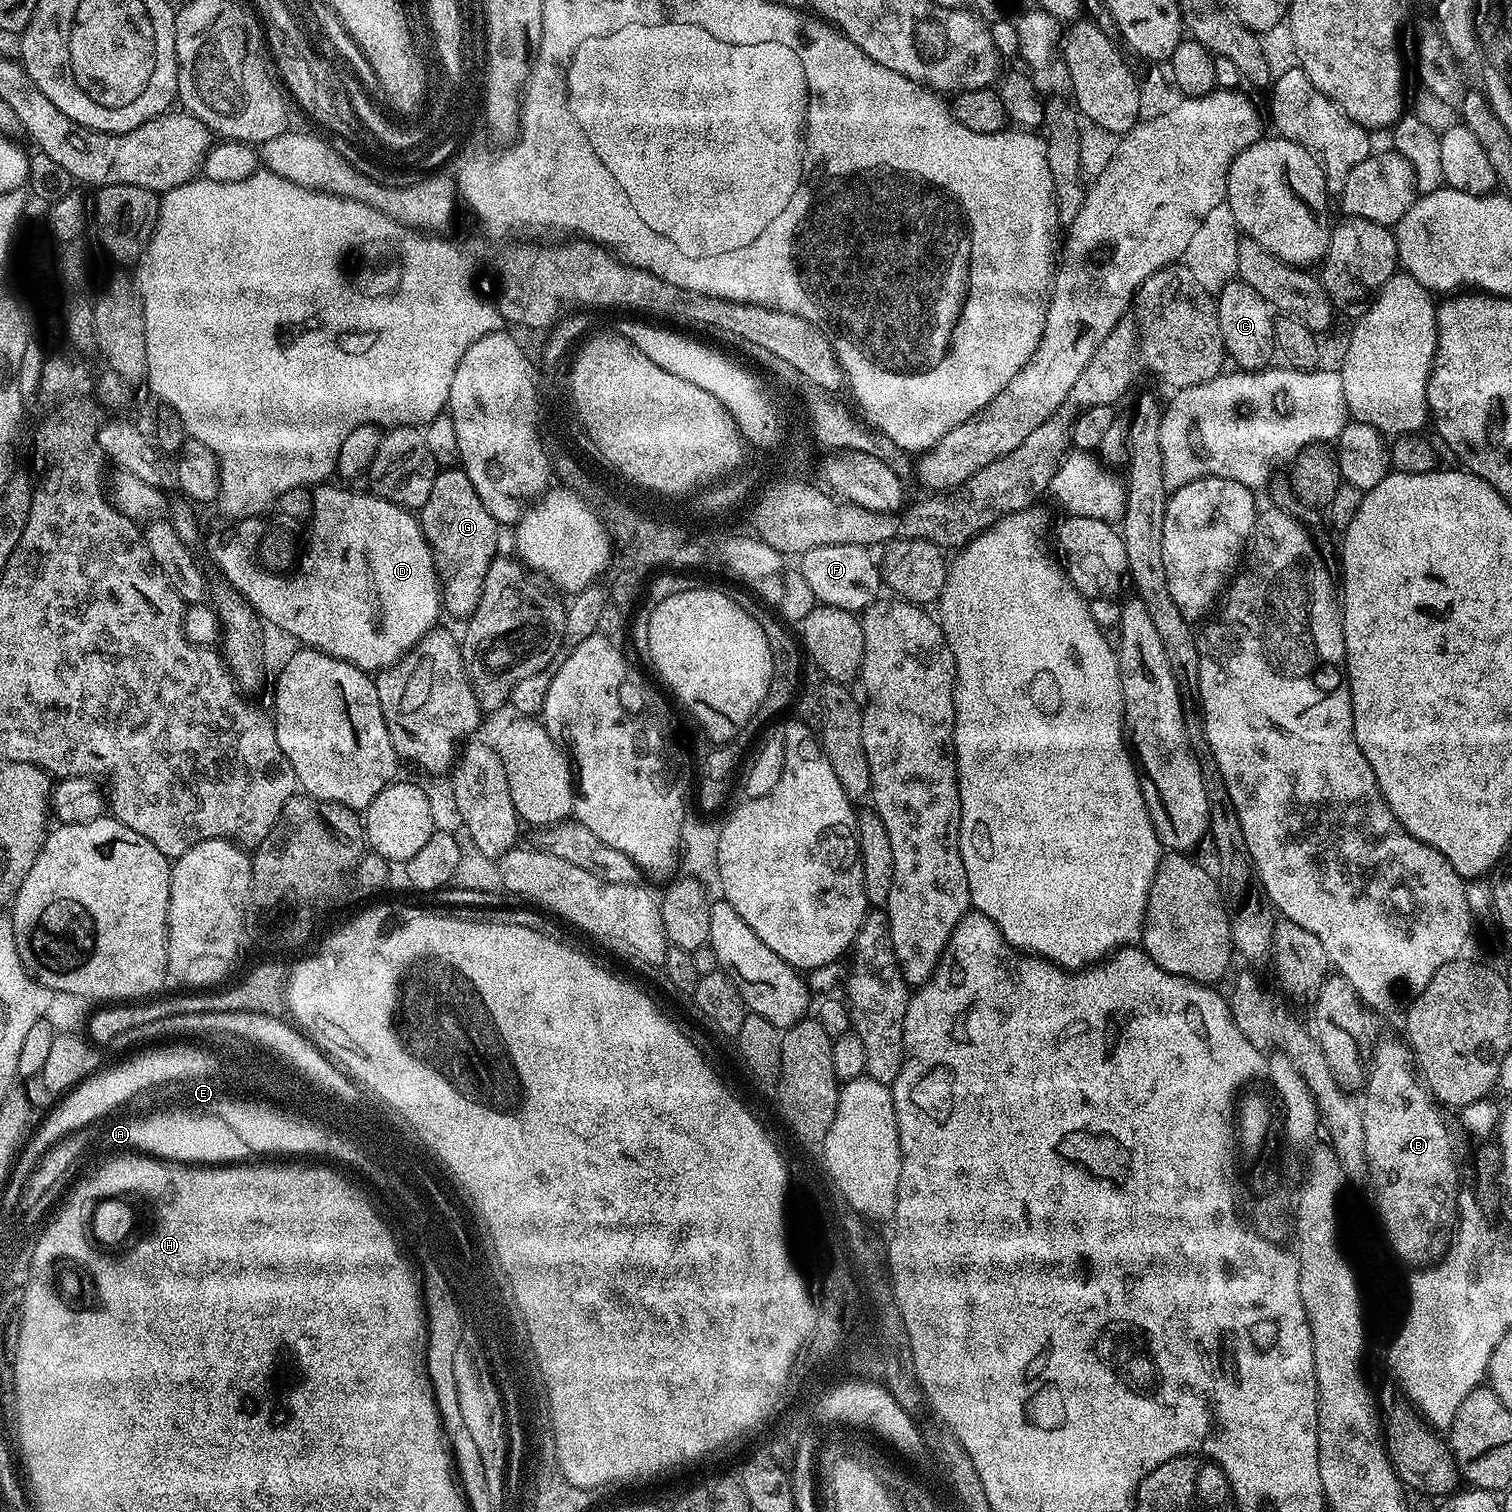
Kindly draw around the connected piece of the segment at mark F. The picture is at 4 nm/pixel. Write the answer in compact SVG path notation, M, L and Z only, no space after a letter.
M863 544L818 546L799 557L798 570L802 578L806 578L810 590L814 590L819 603L838 606L847 612L860 614L864 609L876 603L882 592L880 569L874 556L872 560L868 552L871 551Z

